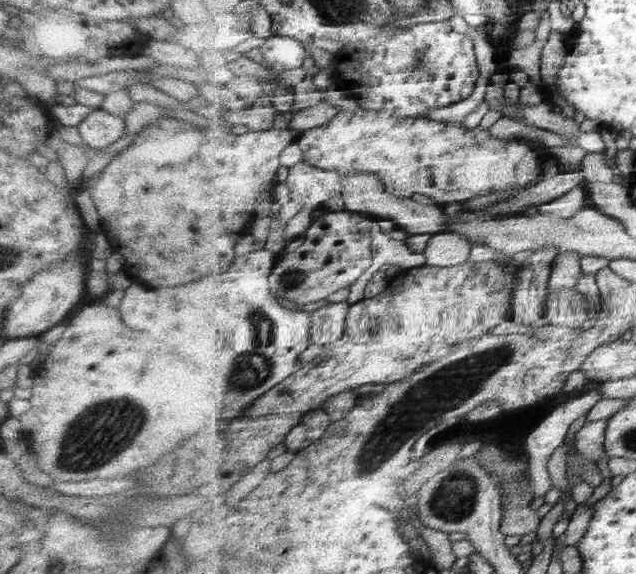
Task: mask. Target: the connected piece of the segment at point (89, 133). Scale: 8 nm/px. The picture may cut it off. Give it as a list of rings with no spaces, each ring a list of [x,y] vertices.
[[[97,108],[87,114],[76,128],[83,144],[90,149],[107,148],[124,136],[124,119]]]

